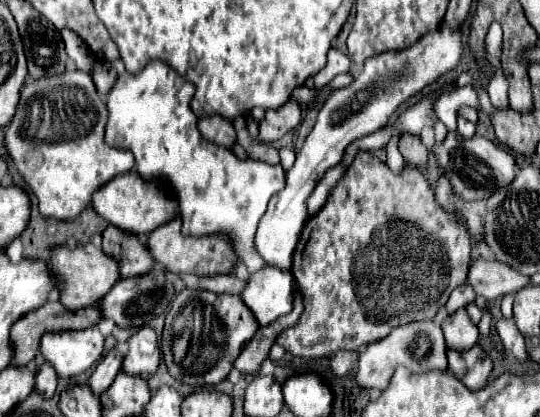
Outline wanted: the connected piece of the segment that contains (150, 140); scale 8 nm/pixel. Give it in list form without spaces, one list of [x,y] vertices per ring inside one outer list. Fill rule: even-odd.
[[[159,59],[149,61],[139,75],[119,75],[107,95],[109,123],[105,141],[117,149],[129,149],[135,155],[137,171],[143,179],[159,177],[171,183],[179,199],[183,235],[231,235],[235,251],[245,261],[249,273],[257,273],[257,269],[267,267],[263,257],[257,257],[253,249],[257,223],[271,195],[283,189],[285,171],[281,165],[255,159],[241,161],[231,149],[203,139],[197,129],[197,117],[189,107],[193,93],[195,85]]]

